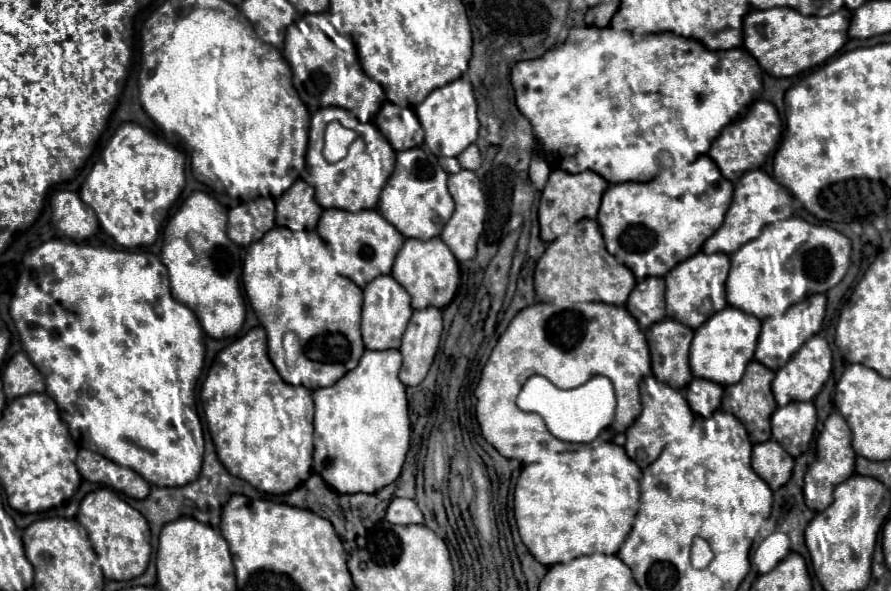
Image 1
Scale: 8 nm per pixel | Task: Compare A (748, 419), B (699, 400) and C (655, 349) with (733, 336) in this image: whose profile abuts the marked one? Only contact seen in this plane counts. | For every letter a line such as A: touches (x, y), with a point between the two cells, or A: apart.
A: touches (741, 376)
B: touches (709, 380)
C: touches (688, 355)

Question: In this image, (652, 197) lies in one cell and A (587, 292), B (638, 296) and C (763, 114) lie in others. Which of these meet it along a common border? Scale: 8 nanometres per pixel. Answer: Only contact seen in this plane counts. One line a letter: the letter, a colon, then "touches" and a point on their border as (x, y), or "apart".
A: touches (612, 255)
B: touches (650, 276)
C: touches (719, 169)

